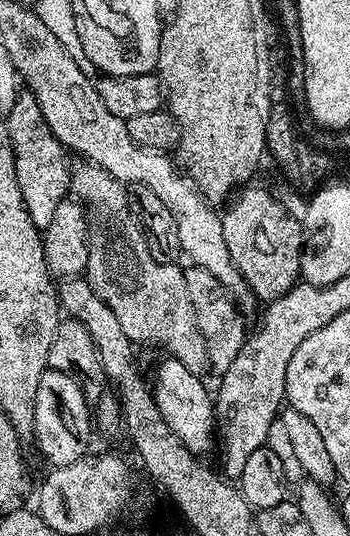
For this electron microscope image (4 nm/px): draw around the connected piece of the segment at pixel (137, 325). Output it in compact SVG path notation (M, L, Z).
M91 161L76 162L71 165L69 193L74 200L82 201L86 209L85 280L97 291L105 307L117 315L125 335L133 343L152 341L185 363L187 370L206 374L209 369L207 340L199 331L188 274L182 273L178 264L159 261L151 254L151 244L133 208L128 186Z

